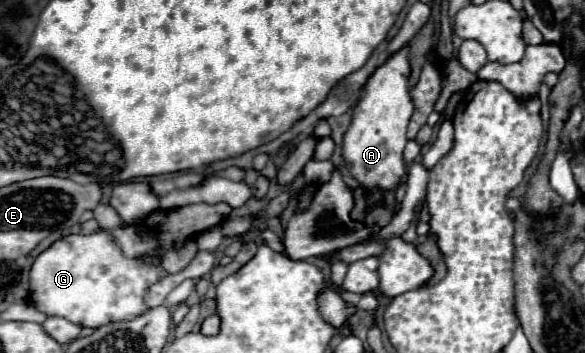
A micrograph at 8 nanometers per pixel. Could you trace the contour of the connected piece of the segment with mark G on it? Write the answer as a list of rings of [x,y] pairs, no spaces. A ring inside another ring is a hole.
[[[93,232],[93,234],[71,234],[55,244],[51,244],[43,254],[37,256],[31,268],[31,304],[45,312],[47,316],[61,316],[75,324],[99,328],[109,322],[129,320],[143,314],[147,308],[143,304],[145,290],[163,278],[163,268],[153,266],[149,258],[125,258],[121,248],[115,244],[109,232]]]

